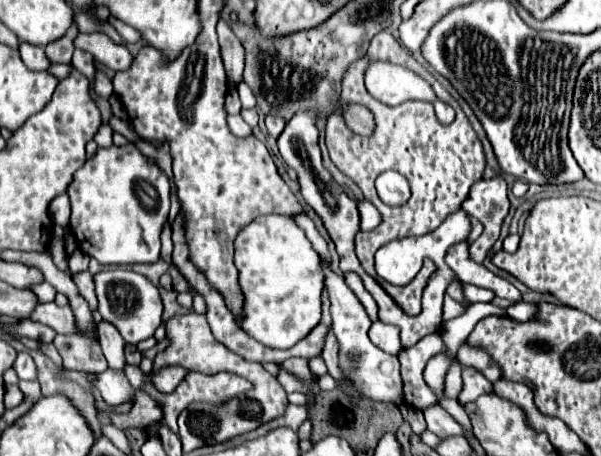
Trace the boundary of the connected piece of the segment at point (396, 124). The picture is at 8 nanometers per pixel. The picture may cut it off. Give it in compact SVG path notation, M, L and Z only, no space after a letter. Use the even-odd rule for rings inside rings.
M385 31L377 33L370 42L369 49L364 57L352 63L349 71L345 75L345 81L342 81L342 92L340 95L341 107L339 107L327 119L327 135L325 135L325 145L329 149L331 161L337 165L337 169L341 173L345 173L347 177L351 177L363 191L365 199L371 201L383 215L383 223L369 231L369 233L357 233L355 237L355 251L357 257L363 265L363 269L377 279L385 291L411 315L417 315L421 311L421 291L425 287L425 281L429 279L429 273L433 273L435 263L431 259L425 259L423 269L417 273L415 281L407 283L407 285L391 285L387 281L383 281L377 273L375 273L375 263L373 263L373 255L379 247L383 247L389 241L395 239L405 239L405 237L421 237L433 229L437 229L451 213L455 213L463 199L469 193L469 187L481 179L481 173L485 169L485 155L483 155L483 147L481 141L477 139L471 123L467 121L463 109L459 107L459 103L435 81L435 77L431 73L427 73L405 49L401 49L401 45ZM373 61L384 61L393 63L393 65L401 65L413 73L417 73L419 77L423 77L435 91L439 101L449 103L455 109L455 121L449 123L447 127L439 123L439 119L435 117L435 109L429 101L405 101L397 107L389 107L381 101L377 101L375 97L369 95L367 87L365 87L364 73L367 65ZM357 103L367 107L369 111L373 111L373 119L375 119L375 131L373 135L357 135L347 127L343 119L343 111L347 105ZM385 169L395 169L399 171L411 185L411 197L407 203L403 203L401 207L389 207L385 205L377 191L375 191L375 179L379 173L383 173Z

